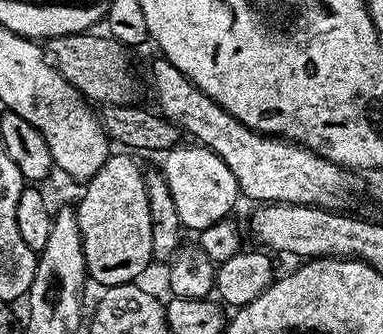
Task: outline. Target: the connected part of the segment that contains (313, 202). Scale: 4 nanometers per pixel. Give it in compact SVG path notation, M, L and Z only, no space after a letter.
M156 57L152 63L152 95L159 114L179 127L185 136L193 135L201 147L209 147L226 165L240 186L246 200L265 203L305 203L307 207L335 208L336 203L352 199L356 191L347 170L338 163L324 159L315 151L283 137L261 135L259 131L242 125L222 105L218 105L202 89L198 89L170 60Z

